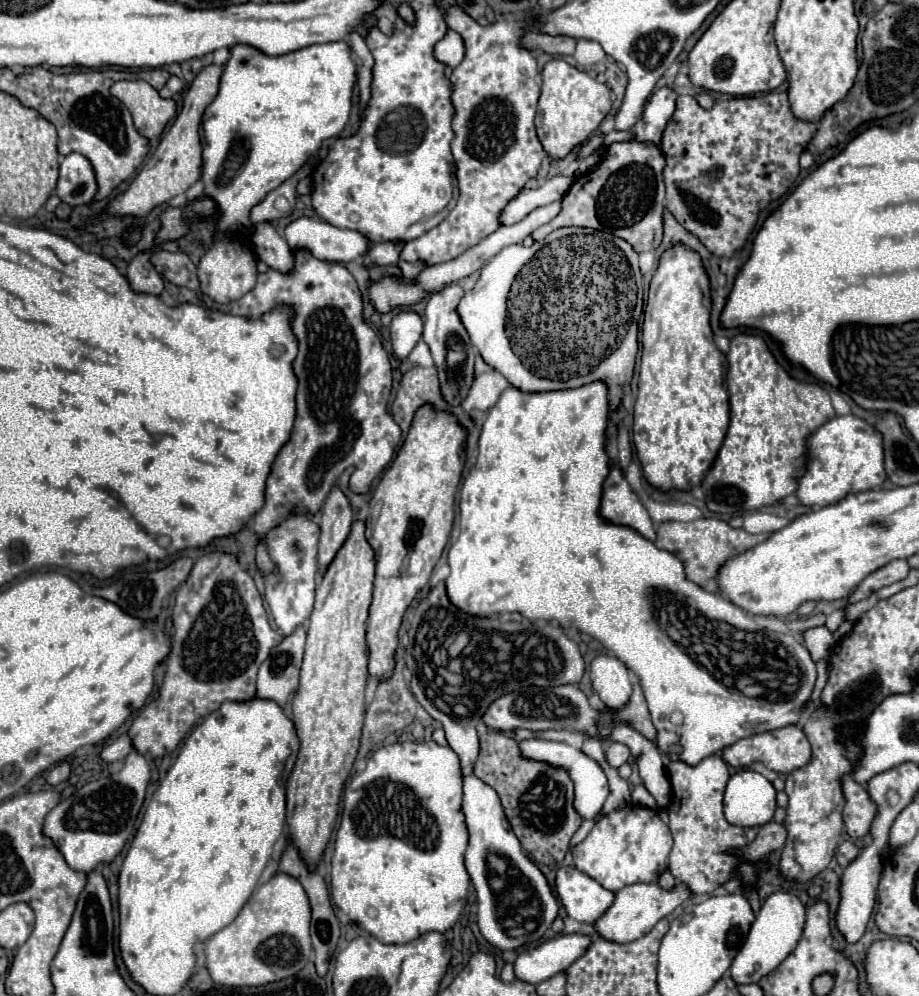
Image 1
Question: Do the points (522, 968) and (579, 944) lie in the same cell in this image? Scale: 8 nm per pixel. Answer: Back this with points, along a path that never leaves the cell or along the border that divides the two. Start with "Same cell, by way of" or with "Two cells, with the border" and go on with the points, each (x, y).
Same cell, by way of (528, 969)

